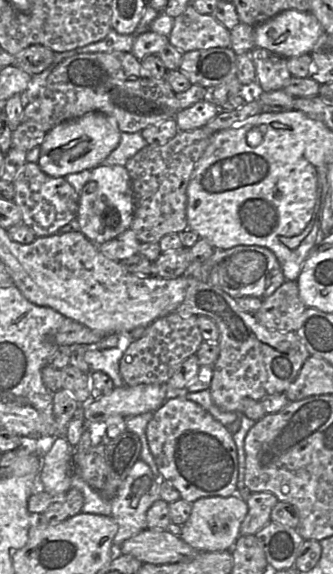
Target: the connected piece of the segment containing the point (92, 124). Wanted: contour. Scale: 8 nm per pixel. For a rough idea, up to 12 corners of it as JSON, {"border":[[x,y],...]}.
{"border":[[90,112],[52,128],[38,165],[51,177],[92,170],[118,146],[115,118]]}

